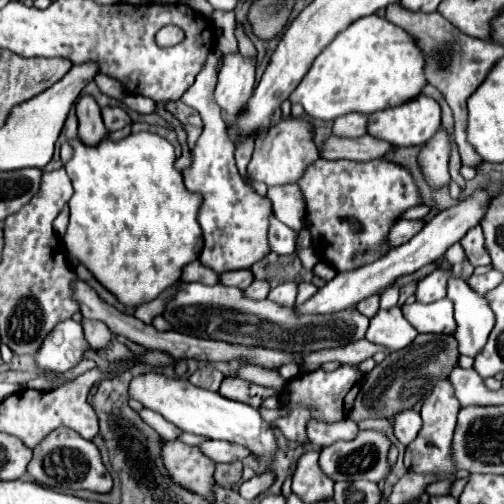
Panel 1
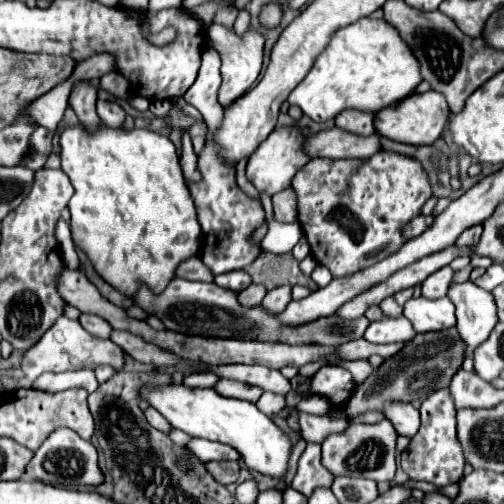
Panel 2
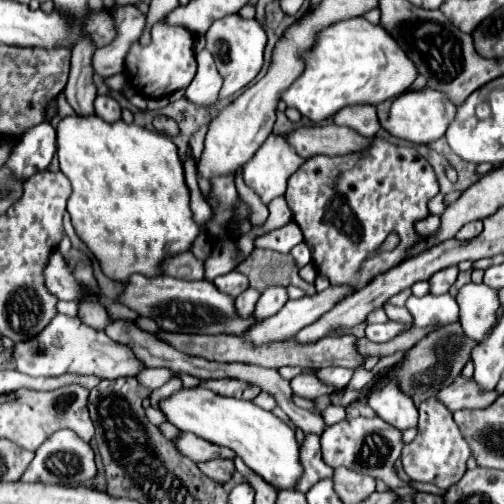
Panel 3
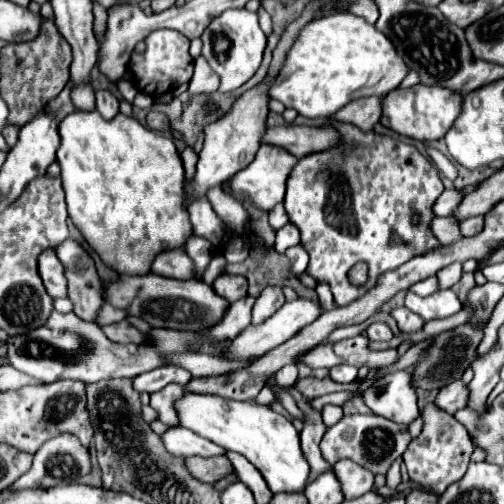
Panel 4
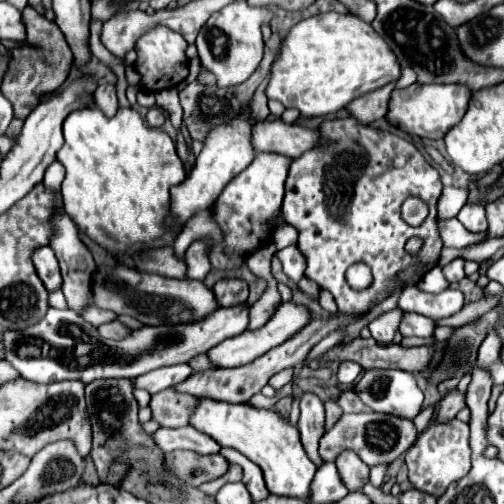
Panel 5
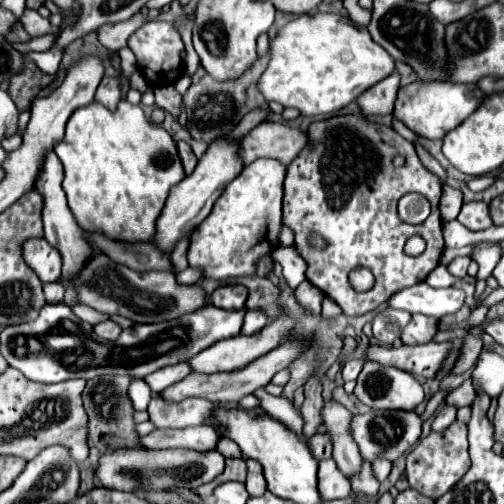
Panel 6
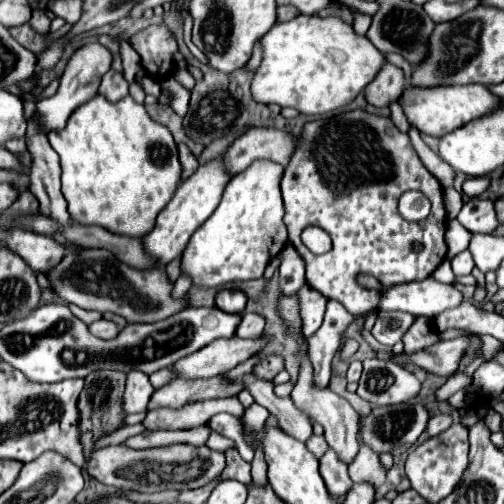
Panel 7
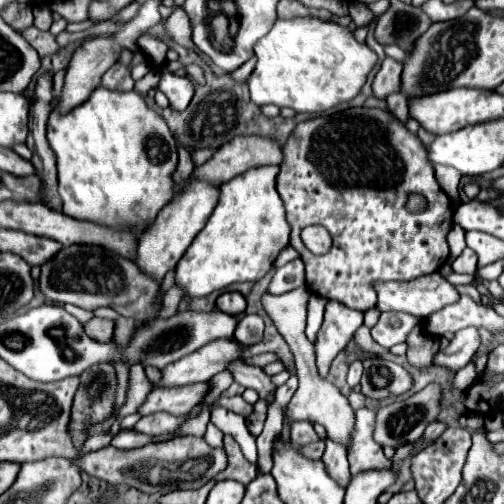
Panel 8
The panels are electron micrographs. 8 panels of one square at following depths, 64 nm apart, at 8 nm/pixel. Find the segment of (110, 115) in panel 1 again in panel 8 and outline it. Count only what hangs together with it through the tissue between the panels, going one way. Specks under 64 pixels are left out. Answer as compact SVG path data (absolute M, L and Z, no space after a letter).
M116 62L104 76L102 76L102 86L110 90L132 90L134 88L134 78L130 76L130 68Z

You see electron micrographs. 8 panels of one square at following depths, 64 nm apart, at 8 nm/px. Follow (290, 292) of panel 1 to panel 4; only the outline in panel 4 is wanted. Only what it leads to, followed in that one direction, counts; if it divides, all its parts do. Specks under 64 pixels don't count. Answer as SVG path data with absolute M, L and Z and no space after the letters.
M266 286L262 294L256 298L256 304L252 308L252 324L262 324L268 320L280 306L284 304L284 294L280 286Z

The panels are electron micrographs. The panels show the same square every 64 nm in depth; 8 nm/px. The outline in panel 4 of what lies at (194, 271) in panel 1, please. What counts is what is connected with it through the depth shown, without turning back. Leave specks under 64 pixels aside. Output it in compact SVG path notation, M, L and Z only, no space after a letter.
M174 248L174 250L164 250L156 254L152 262L152 272L156 272L158 276L188 280L194 276L194 264L186 256L184 248Z

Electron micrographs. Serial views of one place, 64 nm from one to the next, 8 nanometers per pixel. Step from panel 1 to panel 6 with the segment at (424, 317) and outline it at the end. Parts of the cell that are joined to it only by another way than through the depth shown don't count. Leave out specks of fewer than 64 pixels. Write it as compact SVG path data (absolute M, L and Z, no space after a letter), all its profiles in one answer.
M426 282L414 284L390 296L388 306L408 310L410 314L426 314L440 318L448 312L456 312L464 304L464 292L460 288L432 288Z

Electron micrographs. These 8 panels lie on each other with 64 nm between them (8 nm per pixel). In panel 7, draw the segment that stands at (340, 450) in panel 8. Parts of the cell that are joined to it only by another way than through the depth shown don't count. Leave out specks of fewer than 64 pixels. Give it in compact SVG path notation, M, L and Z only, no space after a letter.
M328 448L326 454L320 458L320 474L324 476L324 482L332 488L332 492L336 492L336 496L340 498L344 498L348 488L352 486L348 464L344 464L344 460L340 460L340 456L332 448Z

